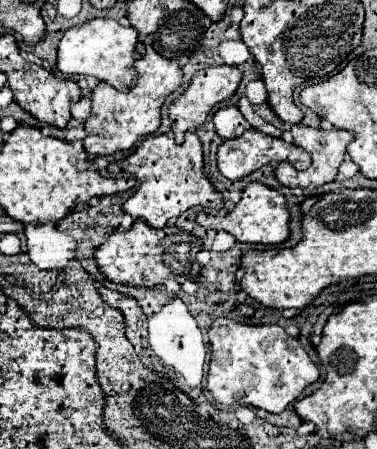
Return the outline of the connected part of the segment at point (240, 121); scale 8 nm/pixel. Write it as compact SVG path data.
M228 106L228 108L220 108L214 114L214 126L216 126L216 134L222 140L232 140L244 134L244 130L250 130L252 126L244 120L244 116L238 112L236 106Z

